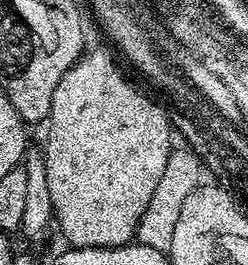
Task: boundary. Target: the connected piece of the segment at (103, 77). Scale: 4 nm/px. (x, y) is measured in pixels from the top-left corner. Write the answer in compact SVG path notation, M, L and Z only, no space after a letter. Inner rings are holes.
M96 49L91 53L91 51L85 52L81 56L80 60L77 61L76 65L66 71L66 75L62 75L62 79L58 83L58 87L54 91L52 96L52 111L48 114L48 119L46 122L46 128L48 128L48 142L42 146L42 152L44 155L44 162L46 163L46 177L50 182L50 199L52 200L52 212L54 214L55 224L58 226L58 229L61 229L64 232L64 237L68 240L67 244L72 247L79 247L82 249L113 249L119 245L129 244L136 236L136 228L138 223L142 219L144 212L146 211L148 204L150 203L150 195L154 195L154 187L158 187L158 179L162 179L162 171L166 171L170 167L170 161L168 161L168 156L172 153L172 133L174 137L174 129L168 126L168 117L162 111L163 108L159 104L157 105L148 105L148 101L144 101L144 97L136 97L136 93L132 93L132 89L128 89L128 85L124 85L124 80L120 80L120 73L118 67L116 66L115 56L111 52L103 53L102 50Z

